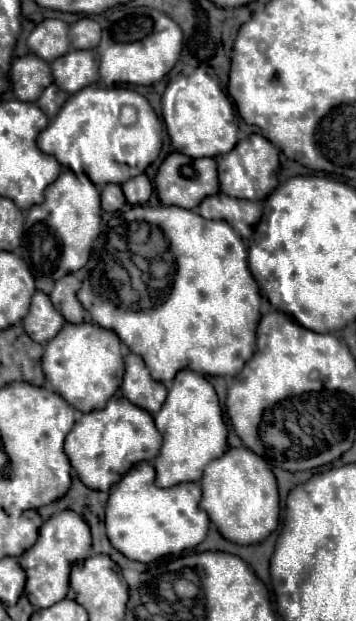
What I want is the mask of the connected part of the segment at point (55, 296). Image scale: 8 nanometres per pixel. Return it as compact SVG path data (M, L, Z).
M65 275L55 283L53 291L49 293L51 303L65 317L67 323L81 323L85 317L85 309L75 297L79 289L81 289L81 281L75 275Z

